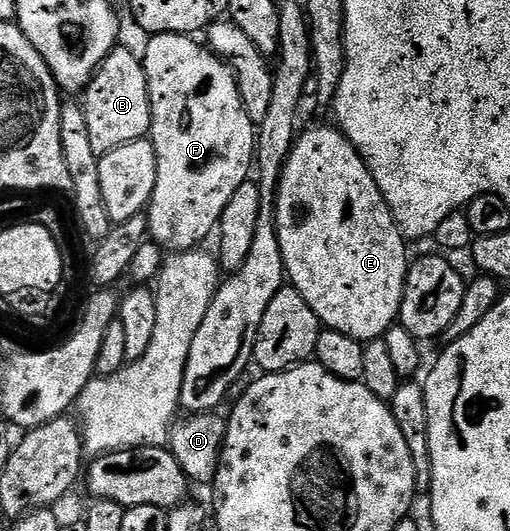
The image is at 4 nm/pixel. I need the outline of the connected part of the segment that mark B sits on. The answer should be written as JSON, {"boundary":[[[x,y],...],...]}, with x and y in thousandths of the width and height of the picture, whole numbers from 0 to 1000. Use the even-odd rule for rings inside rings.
{"boundary":[[[241,85],[227,87],[171,158],[169,179],[171,188],[161,188],[159,200],[171,222],[176,271],[190,294],[200,296],[237,273],[290,260],[296,245],[296,185],[280,115],[267,98],[263,104],[247,96]]]}

